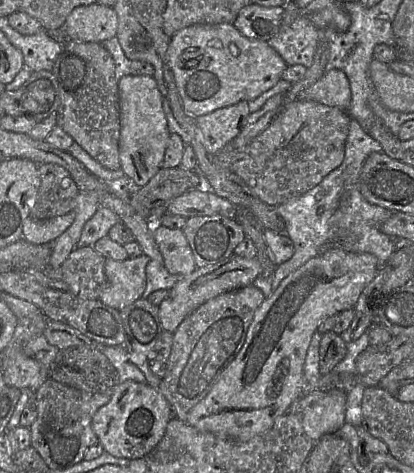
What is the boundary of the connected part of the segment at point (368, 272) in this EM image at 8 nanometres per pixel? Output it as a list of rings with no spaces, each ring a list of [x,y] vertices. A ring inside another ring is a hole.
[[[330,250],[308,260],[284,278],[254,313],[246,338],[233,361],[221,373],[209,393],[187,412],[187,423],[215,435],[247,441],[267,432],[292,403],[305,395],[304,363],[318,326],[328,317],[354,309],[363,290],[375,278],[381,264],[370,253]]]

